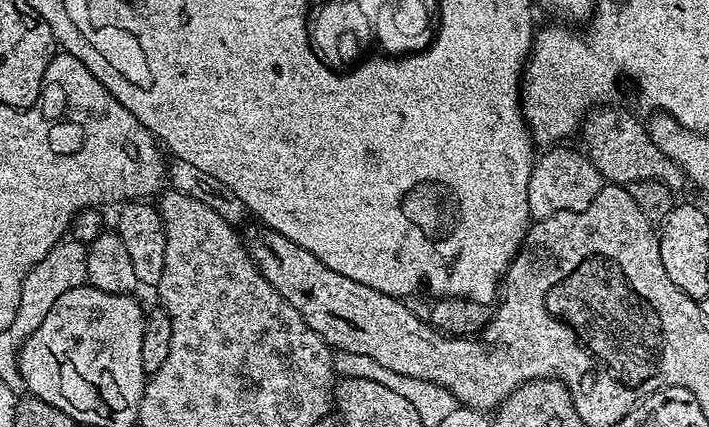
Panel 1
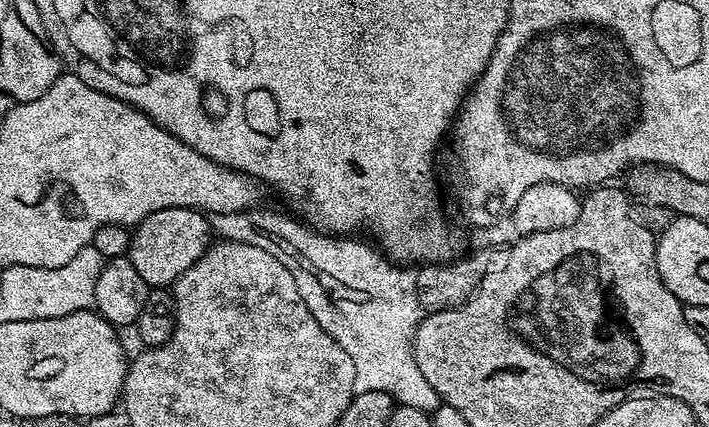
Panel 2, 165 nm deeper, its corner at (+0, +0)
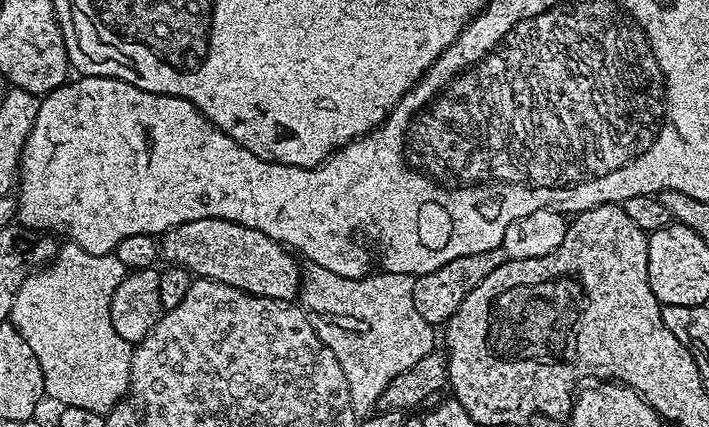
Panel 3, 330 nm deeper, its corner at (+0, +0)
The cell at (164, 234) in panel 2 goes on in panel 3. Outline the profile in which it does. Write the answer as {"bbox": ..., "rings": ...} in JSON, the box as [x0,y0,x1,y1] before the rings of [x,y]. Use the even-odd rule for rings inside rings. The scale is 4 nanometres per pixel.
{"bbox":[159,218,302,300],"rings":[[[198,218],[194,222],[186,222],[164,233],[159,245],[160,255],[165,261],[168,259],[169,265],[185,268],[193,277],[217,280],[255,296],[265,296],[275,300],[297,299],[302,271],[301,265],[296,265],[297,257],[274,238],[262,234],[262,230],[250,230],[250,226],[242,226],[238,222],[222,218]]]}

